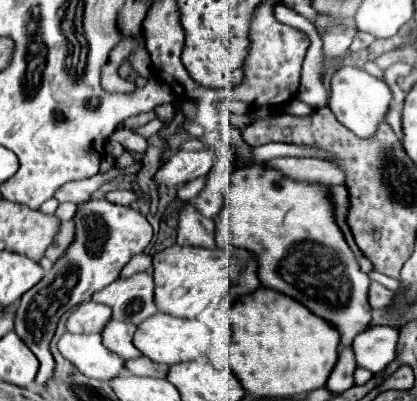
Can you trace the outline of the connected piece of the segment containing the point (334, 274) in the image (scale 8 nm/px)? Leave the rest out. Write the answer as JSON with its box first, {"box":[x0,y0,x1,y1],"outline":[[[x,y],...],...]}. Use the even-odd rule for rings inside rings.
{"box":[219,164,371,346],"outline":[[[253,164],[253,166],[245,166],[245,168],[239,168],[235,170],[229,180],[227,180],[227,188],[225,188],[225,194],[223,194],[223,208],[219,212],[219,218],[223,220],[223,224],[231,230],[231,244],[233,246],[241,246],[241,248],[247,248],[251,252],[255,252],[259,256],[259,280],[263,286],[267,288],[275,288],[287,296],[293,296],[295,300],[299,300],[301,304],[309,306],[317,316],[323,316],[325,320],[329,320],[331,324],[335,324],[339,328],[339,334],[341,334],[341,346],[347,346],[353,342],[353,338],[363,332],[363,328],[369,326],[371,322],[371,306],[369,306],[369,300],[367,300],[367,294],[369,294],[369,276],[363,274],[359,270],[359,264],[355,260],[355,254],[351,252],[349,244],[345,242],[345,236],[343,232],[339,230],[337,222],[335,222],[335,206],[333,206],[333,200],[331,200],[331,186],[329,184],[321,184],[321,182],[309,182],[309,180],[293,180],[289,178],[287,174],[283,174],[281,170],[275,170],[267,164]]]}

